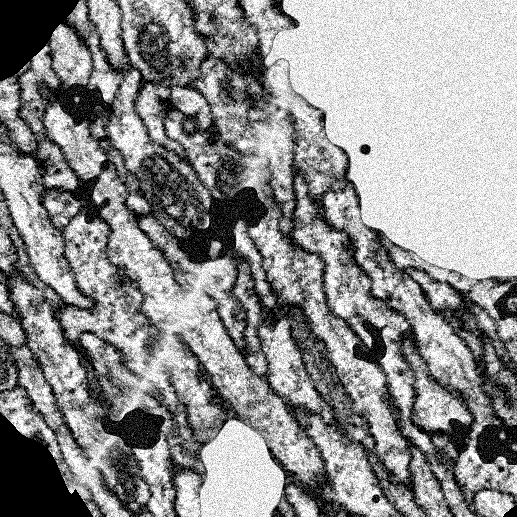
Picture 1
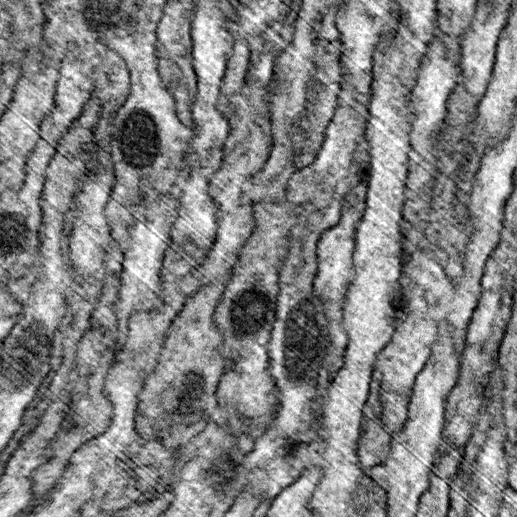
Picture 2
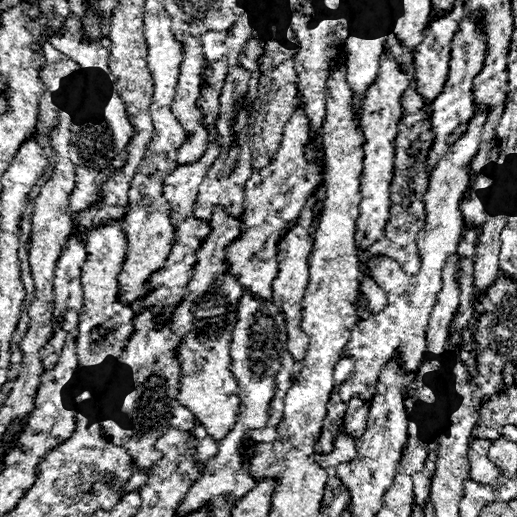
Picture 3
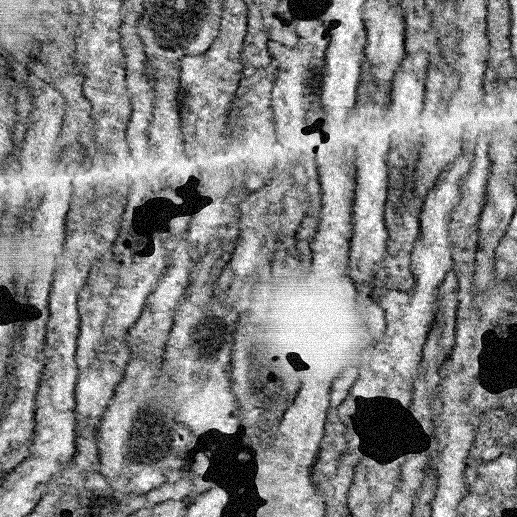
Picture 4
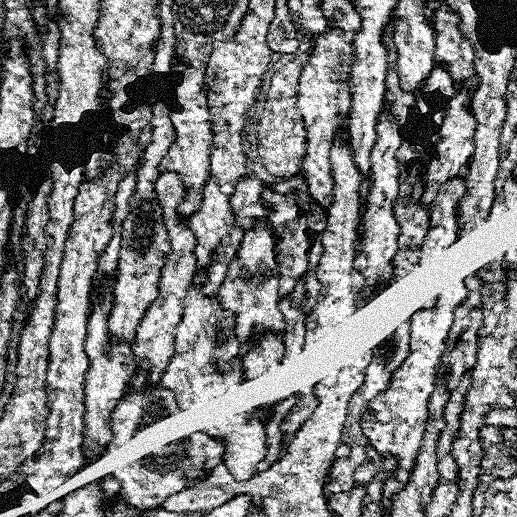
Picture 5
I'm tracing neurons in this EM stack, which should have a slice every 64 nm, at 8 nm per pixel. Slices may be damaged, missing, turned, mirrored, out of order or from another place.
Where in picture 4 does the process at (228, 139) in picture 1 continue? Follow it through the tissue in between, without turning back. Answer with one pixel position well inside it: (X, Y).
(139, 430)

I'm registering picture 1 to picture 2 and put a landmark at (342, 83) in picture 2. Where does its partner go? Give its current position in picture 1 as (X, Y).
(318, 401)

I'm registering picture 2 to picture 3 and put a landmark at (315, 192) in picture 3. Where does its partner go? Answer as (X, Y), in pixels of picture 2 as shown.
(357, 193)

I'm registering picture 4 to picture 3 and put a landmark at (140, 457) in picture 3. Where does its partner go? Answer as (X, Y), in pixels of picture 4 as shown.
(139, 481)

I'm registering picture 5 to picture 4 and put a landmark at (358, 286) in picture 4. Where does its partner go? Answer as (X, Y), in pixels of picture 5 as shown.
(366, 278)

